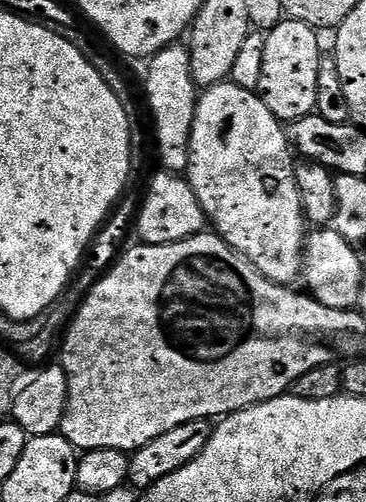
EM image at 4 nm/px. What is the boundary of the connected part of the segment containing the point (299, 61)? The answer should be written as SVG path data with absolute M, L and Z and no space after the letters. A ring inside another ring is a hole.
M284 18L283 21L266 33L265 63L261 66L261 82L258 86L259 96L269 106L269 110L281 122L294 122L312 115L317 106L317 70L321 59L319 52L320 33L305 22Z

